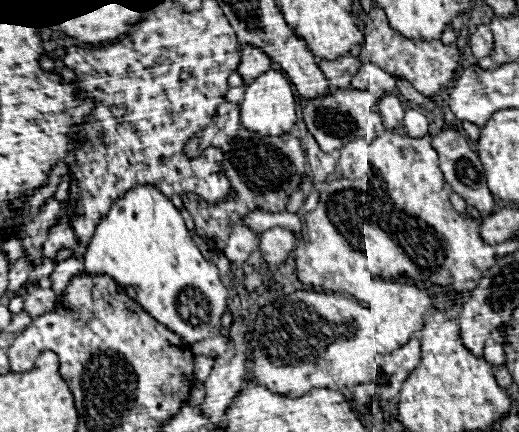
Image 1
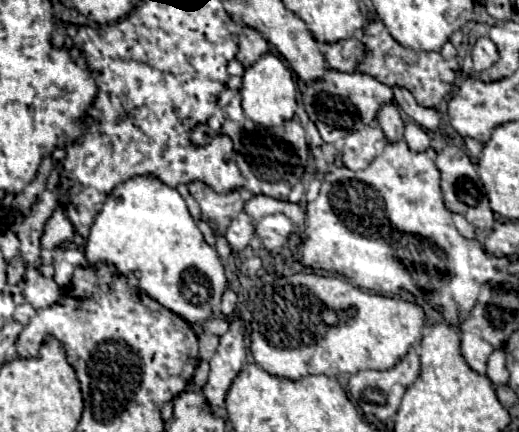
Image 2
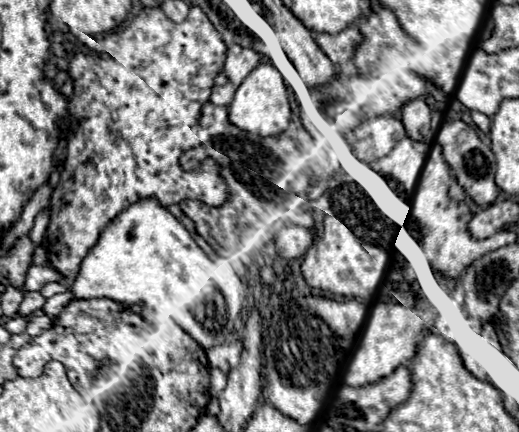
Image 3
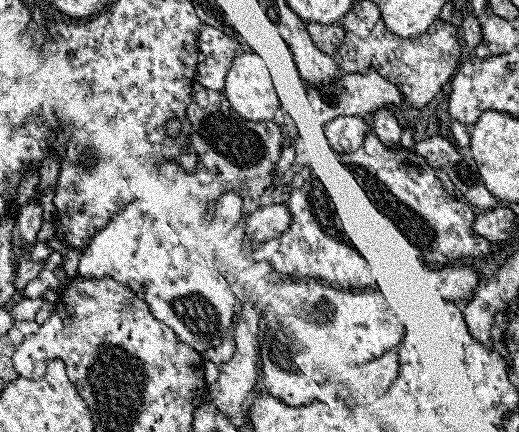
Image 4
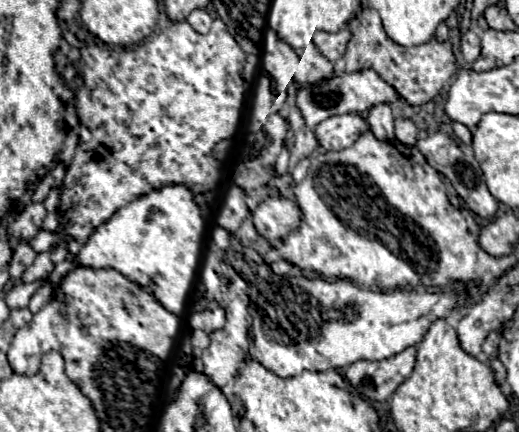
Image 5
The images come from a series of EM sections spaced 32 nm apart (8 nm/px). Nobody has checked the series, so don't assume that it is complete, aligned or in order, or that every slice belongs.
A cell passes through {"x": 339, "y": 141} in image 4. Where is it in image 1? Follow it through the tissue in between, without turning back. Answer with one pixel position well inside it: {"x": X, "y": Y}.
{"x": 357, "y": 158}

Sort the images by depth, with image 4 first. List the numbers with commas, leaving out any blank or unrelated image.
4, 5, 3, 1, 2

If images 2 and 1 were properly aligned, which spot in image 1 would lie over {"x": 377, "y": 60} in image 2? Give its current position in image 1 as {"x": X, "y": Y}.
{"x": 377, "y": 47}

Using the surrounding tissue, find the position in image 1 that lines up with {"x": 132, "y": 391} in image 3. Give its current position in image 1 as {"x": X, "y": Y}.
{"x": 113, "y": 389}

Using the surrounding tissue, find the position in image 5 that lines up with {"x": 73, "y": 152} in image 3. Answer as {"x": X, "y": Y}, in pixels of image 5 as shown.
{"x": 86, "y": 143}

